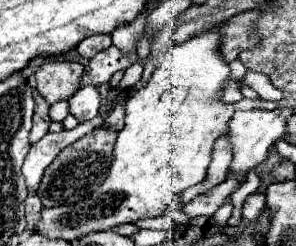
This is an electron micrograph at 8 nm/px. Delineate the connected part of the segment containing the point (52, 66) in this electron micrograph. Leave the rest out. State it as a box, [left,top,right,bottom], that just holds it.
[36,60,84,104]

